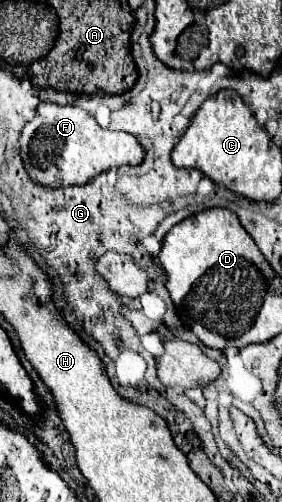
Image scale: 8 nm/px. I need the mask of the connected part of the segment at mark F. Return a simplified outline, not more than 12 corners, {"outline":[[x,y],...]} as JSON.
{"outline":[[41,103],[19,155],[43,187],[135,167],[133,135],[73,105]]}

